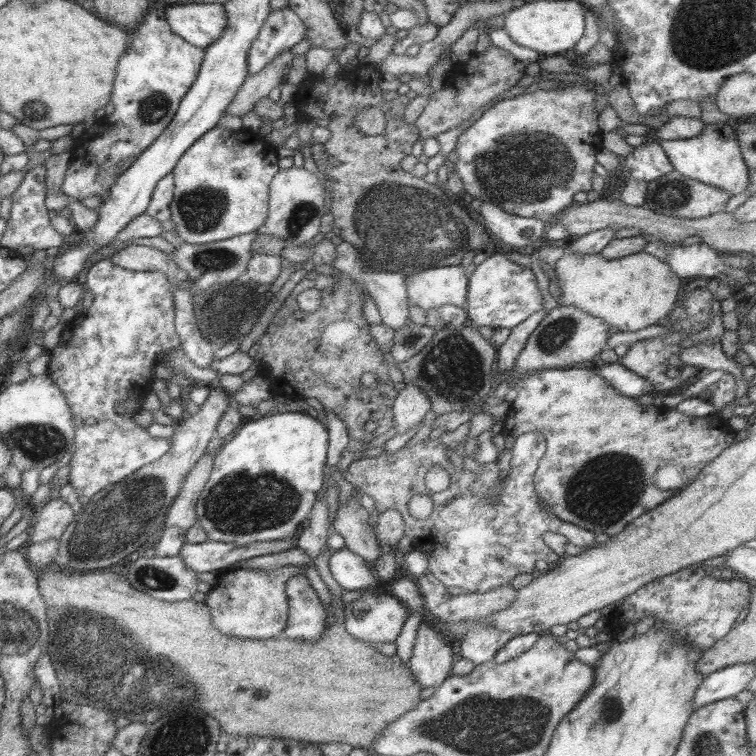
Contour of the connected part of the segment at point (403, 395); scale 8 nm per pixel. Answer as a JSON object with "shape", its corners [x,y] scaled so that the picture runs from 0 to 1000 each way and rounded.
{"shape":[[[536,508],[528,516],[519,534],[519,565],[524,574],[530,574],[556,561],[560,550],[569,544],[570,533],[556,513]]]}

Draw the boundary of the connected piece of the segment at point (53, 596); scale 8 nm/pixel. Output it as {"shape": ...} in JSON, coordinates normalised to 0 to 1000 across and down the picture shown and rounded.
{"shape":[[[430,724],[411,742],[440,787],[437,799],[443,812],[443,823],[419,849],[382,847],[376,841],[343,847],[292,839],[280,827],[276,806],[270,798],[254,792],[229,798],[208,794],[179,780],[163,762],[143,754],[42,751],[52,787],[62,800],[61,816],[67,839],[62,864],[70,884],[77,885],[74,896],[83,929],[120,933],[152,948],[168,950],[171,955],[197,959],[214,947],[246,942],[247,934],[265,935],[291,958],[296,972],[361,974],[417,984],[451,981],[488,991],[504,966],[556,927],[558,907],[524,865],[505,865],[495,858],[495,853],[467,844],[456,833],[455,802],[450,796],[454,780],[434,750],[438,730]]]}

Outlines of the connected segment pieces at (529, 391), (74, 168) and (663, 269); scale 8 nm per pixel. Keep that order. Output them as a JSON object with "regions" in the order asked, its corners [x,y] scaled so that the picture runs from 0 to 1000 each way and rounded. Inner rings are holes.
{"regions":[[[[753,484],[753,487],[725,487],[708,489],[705,492],[698,492],[697,495],[690,495],[684,503],[680,503],[677,507],[677,512],[683,515],[684,522],[679,530],[675,532],[675,538],[672,540],[672,545],[668,549],[668,554],[663,562],[663,573],[667,577],[667,594],[660,604],[656,606],[655,612],[659,616],[659,630],[657,636],[653,638],[652,643],[647,646],[647,661],[652,661],[652,656],[657,656],[660,653],[663,646],[665,646],[665,636],[669,634],[669,630],[675,623],[675,607],[677,606],[677,593],[680,589],[680,582],[688,574],[696,571],[714,571],[724,582],[724,593],[720,597],[718,604],[712,614],[712,619],[706,626],[706,655],[714,664],[721,664],[724,669],[726,669],[728,680],[739,685],[739,688],[745,688],[745,690],[750,690],[753,693],[761,693],[761,696],[766,698],[774,698],[774,701],[779,701],[779,704],[784,704],[784,706],[790,708],[791,705],[802,706],[804,710],[816,708],[819,704],[824,702],[824,698],[835,690],[835,688],[843,687],[843,683],[848,683],[852,677],[866,672],[866,669],[872,669],[874,664],[880,664],[882,659],[888,659],[896,652],[898,648],[874,648],[874,646],[869,646],[865,640],[865,631],[869,622],[874,619],[874,616],[882,616],[882,614],[893,614],[893,616],[903,616],[903,619],[909,619],[909,635],[911,639],[919,635],[919,630],[927,624],[927,619],[933,619],[946,603],[951,603],[958,593],[967,590],[972,582],[972,570],[967,567],[962,556],[955,554],[951,549],[940,548],[938,550],[931,550],[930,553],[919,553],[917,550],[906,550],[906,548],[901,548],[901,545],[896,545],[892,540],[884,540],[878,537],[868,538],[865,536],[848,537],[848,534],[843,534],[843,532],[848,532],[847,529],[837,525],[831,525],[823,521],[819,521],[816,516],[813,516],[810,511],[806,511],[792,497],[792,493],[787,491],[786,487],[778,487],[775,484]]],[[[200,11],[189,28],[173,41],[173,58],[157,77],[155,85],[155,101],[146,122],[146,134],[149,138],[148,151],[138,152],[127,159],[118,172],[110,172],[104,183],[99,183],[91,204],[91,217],[82,238],[79,253],[102,266],[120,259],[135,261],[152,237],[161,230],[160,218],[168,209],[181,209],[210,179],[218,173],[226,163],[239,128],[250,119],[259,104],[270,74],[269,65],[261,63],[245,56],[226,42],[224,32],[218,29],[216,12]]],[[[749,325],[733,353],[731,365],[742,386],[735,398],[739,403],[765,407],[821,439],[844,438],[858,430],[881,426],[907,380],[905,372],[885,357],[880,345],[851,332],[800,344],[792,335],[771,339],[771,335],[759,335]]]]}

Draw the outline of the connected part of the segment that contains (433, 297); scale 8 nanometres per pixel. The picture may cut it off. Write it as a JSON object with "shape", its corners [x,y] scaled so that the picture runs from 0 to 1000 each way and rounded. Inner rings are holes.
{"shape":[[[610,352],[571,353],[536,365],[541,402],[561,411],[587,402],[612,406],[616,399],[619,368]]]}

